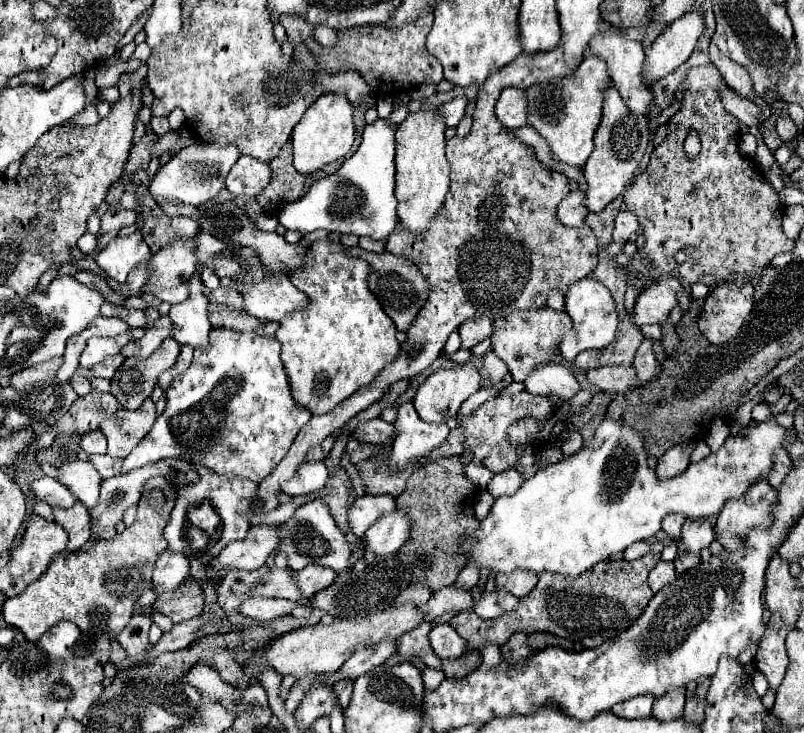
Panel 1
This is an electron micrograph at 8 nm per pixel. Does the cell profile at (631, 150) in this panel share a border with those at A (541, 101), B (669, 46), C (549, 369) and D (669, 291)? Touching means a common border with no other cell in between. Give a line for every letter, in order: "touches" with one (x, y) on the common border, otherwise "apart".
A: touches (598, 125)
B: apart
C: apart
D: apart

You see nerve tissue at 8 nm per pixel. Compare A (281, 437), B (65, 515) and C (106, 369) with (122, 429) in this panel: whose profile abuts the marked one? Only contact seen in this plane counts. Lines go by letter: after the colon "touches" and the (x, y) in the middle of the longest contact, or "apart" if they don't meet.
A: touches (142, 438)
B: apart
C: apart

